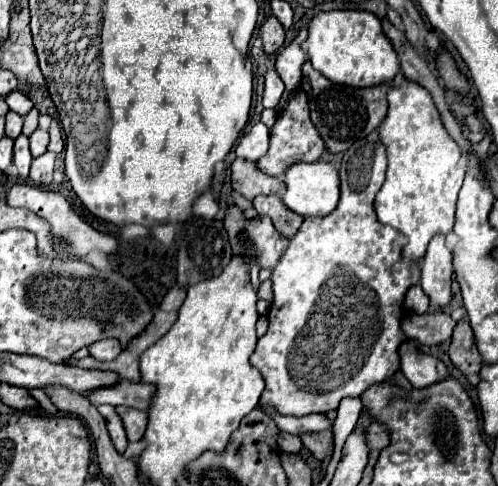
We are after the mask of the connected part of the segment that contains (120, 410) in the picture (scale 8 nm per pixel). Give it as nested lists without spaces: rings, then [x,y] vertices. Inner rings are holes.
[[[115,407],[115,411],[125,425],[127,439],[139,441],[147,429],[147,413],[139,411],[139,409],[129,409],[129,407]]]

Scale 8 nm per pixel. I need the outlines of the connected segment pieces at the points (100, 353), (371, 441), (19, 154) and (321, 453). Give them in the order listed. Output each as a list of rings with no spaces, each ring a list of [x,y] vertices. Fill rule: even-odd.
[[[103,339],[103,341],[97,341],[89,347],[91,355],[95,359],[101,359],[101,361],[113,361],[121,351],[123,351],[123,345],[119,339]]]
[[[371,423],[365,429],[365,439],[367,439],[367,447],[369,449],[383,449],[385,445],[389,445],[389,435],[385,433],[385,429],[377,423]]]
[[[19,135],[15,139],[15,155],[13,155],[13,165],[17,169],[17,173],[27,179],[29,177],[29,167],[31,167],[31,151],[29,151],[29,139],[25,135]]]
[[[323,431],[323,433],[305,433],[301,435],[303,445],[315,455],[315,459],[325,461],[333,457],[333,431]]]

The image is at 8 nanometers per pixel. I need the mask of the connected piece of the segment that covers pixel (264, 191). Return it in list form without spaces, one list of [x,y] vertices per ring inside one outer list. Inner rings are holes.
[[[235,159],[231,165],[231,183],[237,193],[253,201],[257,195],[283,195],[285,183],[281,177],[271,177],[261,173],[261,169],[245,159]]]

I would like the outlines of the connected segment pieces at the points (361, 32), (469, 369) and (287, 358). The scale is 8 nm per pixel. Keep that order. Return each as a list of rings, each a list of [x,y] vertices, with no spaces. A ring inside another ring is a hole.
[[[327,11],[319,13],[309,23],[309,37],[301,45],[313,67],[329,81],[349,87],[371,87],[391,83],[399,73],[399,59],[393,43],[385,37],[381,23],[373,13],[357,11]]]
[[[461,319],[453,331],[451,345],[449,345],[449,357],[453,365],[467,377],[471,385],[479,383],[479,371],[481,371],[481,355],[475,347],[475,337],[465,319]]]
[[[371,131],[361,141],[355,141],[345,151],[345,157],[343,157],[343,163],[341,163],[341,199],[339,199],[339,205],[327,217],[307,217],[303,221],[297,235],[291,239],[289,249],[285,251],[285,255],[281,257],[279,265],[275,267],[275,271],[271,275],[275,299],[273,299],[271,309],[267,313],[269,329],[257,341],[257,349],[251,357],[251,365],[255,369],[259,369],[259,373],[265,379],[265,391],[261,393],[259,405],[265,405],[265,407],[271,405],[279,415],[301,417],[305,413],[327,413],[329,409],[337,409],[337,405],[343,397],[359,397],[359,393],[363,393],[369,385],[385,381],[387,377],[391,377],[399,369],[397,347],[401,345],[401,341],[405,341],[405,335],[401,333],[401,327],[399,327],[401,315],[403,315],[403,297],[405,297],[405,291],[419,281],[419,267],[417,265],[401,265],[401,233],[397,233],[397,229],[389,229],[387,225],[381,225],[377,221],[375,211],[373,211],[373,201],[375,201],[375,195],[381,189],[383,181],[385,181],[385,171],[387,171],[387,153],[385,153],[385,145],[381,145],[379,131]]]

